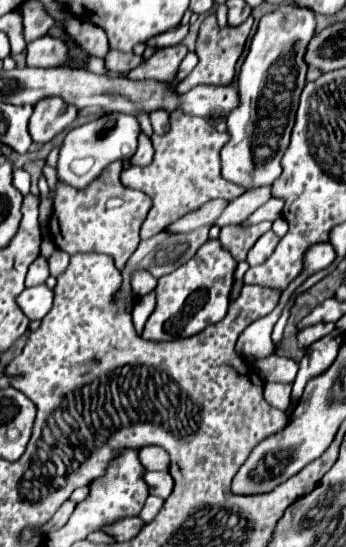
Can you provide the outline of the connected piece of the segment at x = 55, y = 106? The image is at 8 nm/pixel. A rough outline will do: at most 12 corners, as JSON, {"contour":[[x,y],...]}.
{"contour":[[58,97],[34,107],[28,131],[46,143],[76,119]]}

